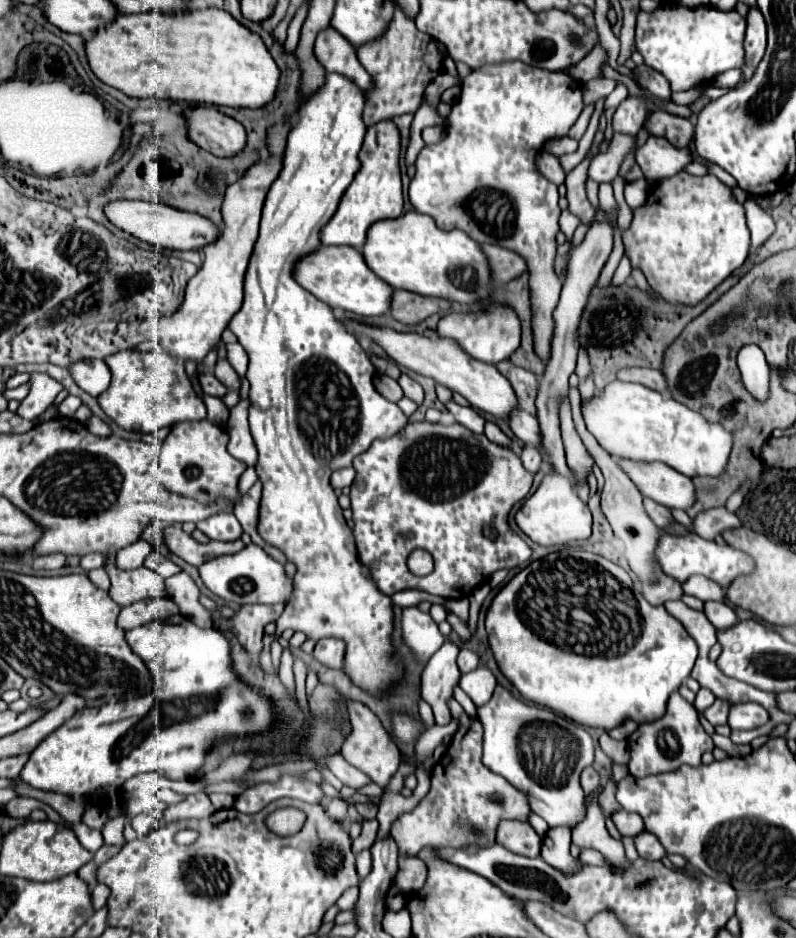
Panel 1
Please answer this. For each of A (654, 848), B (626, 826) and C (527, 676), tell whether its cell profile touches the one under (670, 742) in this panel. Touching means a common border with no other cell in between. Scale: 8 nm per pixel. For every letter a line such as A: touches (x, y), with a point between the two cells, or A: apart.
A: apart
B: apart
C: touches (665, 710)

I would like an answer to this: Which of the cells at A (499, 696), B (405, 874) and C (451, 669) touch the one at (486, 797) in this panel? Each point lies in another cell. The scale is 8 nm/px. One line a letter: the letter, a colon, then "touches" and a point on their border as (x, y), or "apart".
A: touches (498, 773)
B: touches (406, 856)
C: touches (448, 707)

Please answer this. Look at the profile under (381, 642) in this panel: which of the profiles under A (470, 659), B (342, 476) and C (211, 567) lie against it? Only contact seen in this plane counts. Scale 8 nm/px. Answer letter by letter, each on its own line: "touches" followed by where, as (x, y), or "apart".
A: apart
B: touches (334, 471)
C: touches (293, 591)

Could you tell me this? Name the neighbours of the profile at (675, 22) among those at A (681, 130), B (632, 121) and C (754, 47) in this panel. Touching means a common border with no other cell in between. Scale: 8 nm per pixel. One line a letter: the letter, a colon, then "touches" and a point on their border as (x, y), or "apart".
A: apart
B: apart
C: touches (742, 42)

